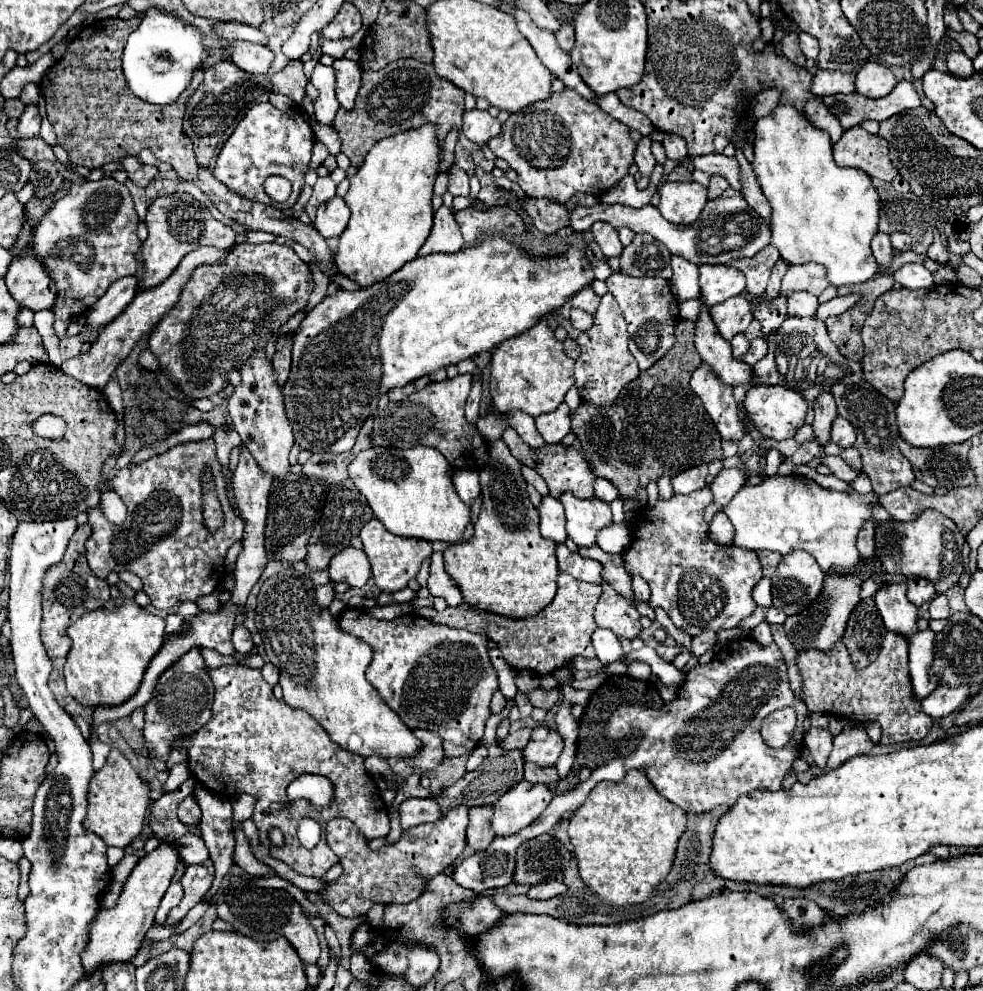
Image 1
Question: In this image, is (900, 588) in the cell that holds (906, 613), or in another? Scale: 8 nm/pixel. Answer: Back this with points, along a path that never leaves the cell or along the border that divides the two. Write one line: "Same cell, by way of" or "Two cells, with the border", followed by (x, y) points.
Same cell, by way of (903, 601)

